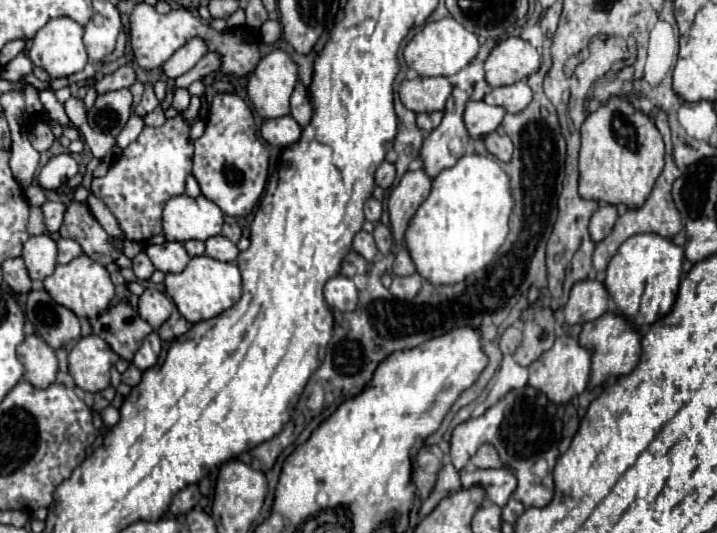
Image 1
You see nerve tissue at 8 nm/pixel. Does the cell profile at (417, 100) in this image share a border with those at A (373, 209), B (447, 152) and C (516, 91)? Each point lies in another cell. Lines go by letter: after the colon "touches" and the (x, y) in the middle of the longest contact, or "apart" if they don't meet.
A: apart
B: touches (447, 98)
C: apart

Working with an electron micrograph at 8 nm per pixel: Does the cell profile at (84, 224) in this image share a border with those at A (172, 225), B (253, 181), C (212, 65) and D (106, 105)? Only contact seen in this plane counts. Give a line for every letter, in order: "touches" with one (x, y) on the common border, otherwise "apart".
A: apart
B: apart
C: apart
D: apart

